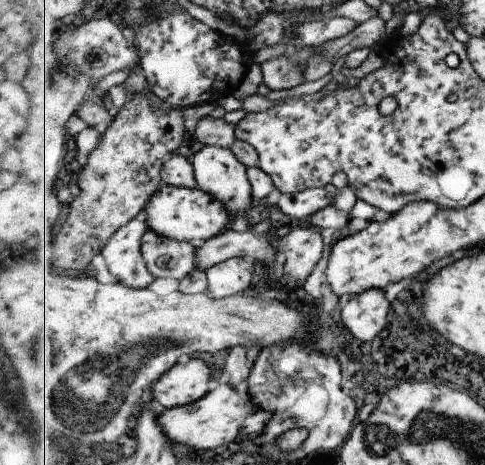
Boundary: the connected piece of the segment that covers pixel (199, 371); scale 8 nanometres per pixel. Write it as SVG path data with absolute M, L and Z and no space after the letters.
M185 358L169 369L154 386L153 397L165 409L190 405L208 395L210 366L199 358Z

